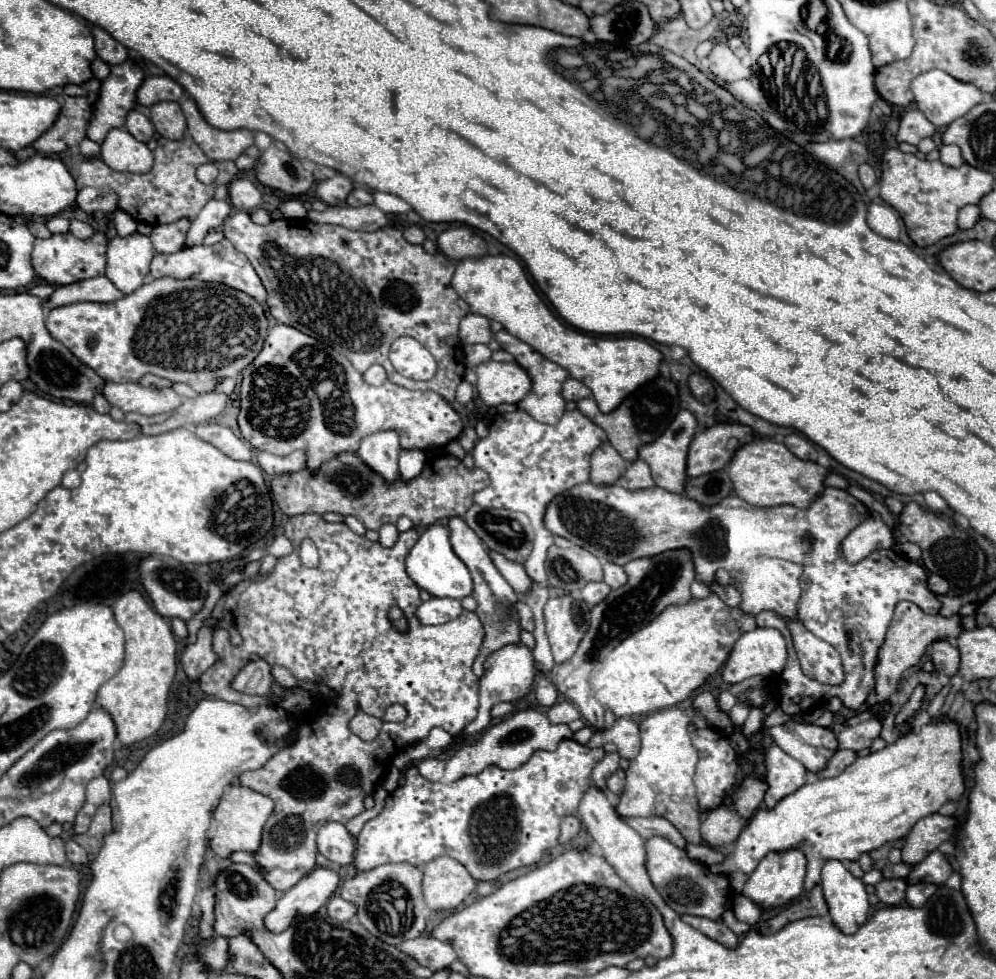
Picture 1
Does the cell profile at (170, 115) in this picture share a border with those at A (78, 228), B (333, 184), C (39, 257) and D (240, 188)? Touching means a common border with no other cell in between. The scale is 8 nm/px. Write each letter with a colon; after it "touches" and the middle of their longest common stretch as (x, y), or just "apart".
A: apart
B: apart
C: apart
D: apart

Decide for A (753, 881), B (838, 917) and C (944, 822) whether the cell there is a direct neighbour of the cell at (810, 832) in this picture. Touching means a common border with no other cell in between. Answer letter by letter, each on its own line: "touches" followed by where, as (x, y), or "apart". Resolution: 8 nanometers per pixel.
A: touches (786, 850)
B: touches (824, 864)
C: touches (917, 821)

